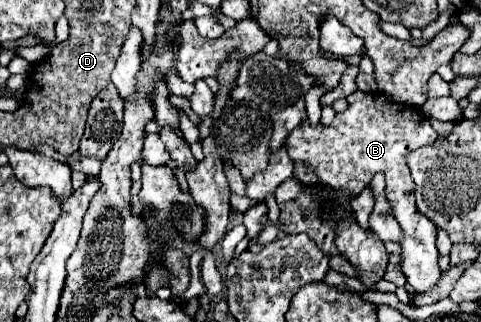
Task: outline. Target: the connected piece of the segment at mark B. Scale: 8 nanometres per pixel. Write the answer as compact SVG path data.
M356 91L348 95L348 109L344 113L336 113L328 127L322 123L310 125L306 119L288 135L286 141L292 161L306 163L318 173L320 181L326 181L326 185L334 189L342 189L342 193L350 193L352 199L370 187L370 181L376 173L386 175L386 201L390 203L392 215L402 229L402 241L398 243L402 247L400 265L416 293L432 289L440 279L440 255L434 245L436 225L416 209L414 181L406 165L406 155L418 147L432 145L436 139L438 135L432 129L428 115L424 115L418 107L386 101L386 97L382 97L378 91Z

